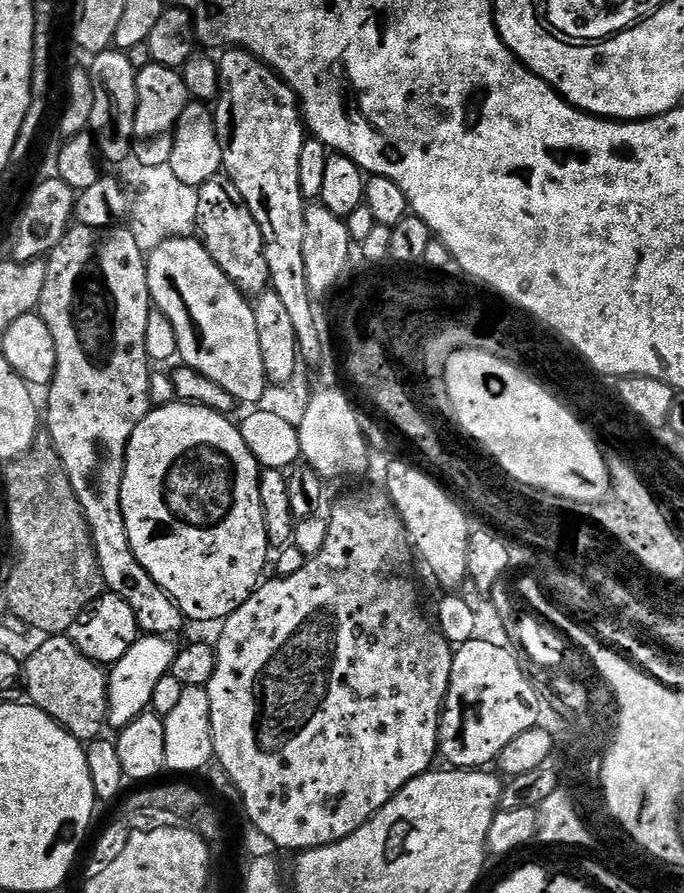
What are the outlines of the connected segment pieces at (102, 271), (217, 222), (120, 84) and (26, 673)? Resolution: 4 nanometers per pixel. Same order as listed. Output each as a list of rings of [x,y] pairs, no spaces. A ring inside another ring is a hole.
[[[72,226],[46,259],[48,269],[38,314],[46,326],[50,326],[50,334],[54,334],[54,350],[58,354],[54,378],[46,389],[46,435],[52,439],[58,458],[62,458],[66,478],[70,478],[70,486],[74,486],[74,494],[82,506],[105,589],[111,595],[122,598],[122,602],[134,610],[141,633],[175,637],[175,632],[186,624],[186,618],[180,607],[168,597],[166,590],[162,590],[162,586],[158,586],[158,582],[146,574],[142,562],[138,562],[126,534],[126,522],[122,518],[122,474],[130,434],[134,434],[136,424],[142,422],[142,418],[153,407],[150,398],[150,361],[146,354],[146,322],[154,305],[148,289],[146,254],[139,250],[128,226]]]
[[[226,174],[214,176],[198,188],[196,232],[199,239],[228,278],[250,298],[259,296],[270,284],[264,239],[245,199]]]
[[[119,50],[100,52],[91,57],[92,113],[90,132],[95,137],[99,155],[112,166],[120,165],[132,155],[134,140],[134,114],[138,106],[138,86],[134,66],[130,66],[128,53]],[[92,63],[92,64],[91,64]]]
[[[61,634],[59,636],[48,636],[32,653],[28,656],[28,661],[25,659],[22,664],[22,688],[26,693],[28,691],[27,699],[35,708],[40,708],[51,720],[55,720],[57,724],[61,724],[70,735],[81,742],[91,742],[101,735],[100,731],[105,731],[108,723],[108,672],[105,671],[101,665],[96,664],[90,658],[86,658],[86,654],[82,654],[82,650],[78,650],[78,646],[74,646],[74,642],[69,640],[67,635]]]

